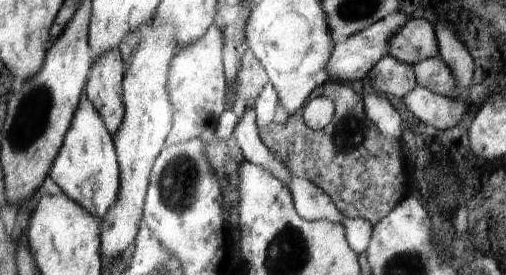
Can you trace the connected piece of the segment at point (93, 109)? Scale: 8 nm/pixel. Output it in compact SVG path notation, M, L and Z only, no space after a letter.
M85 95L81 99L63 149L52 168L51 177L72 199L104 219L119 200L122 172L115 136L95 103Z

